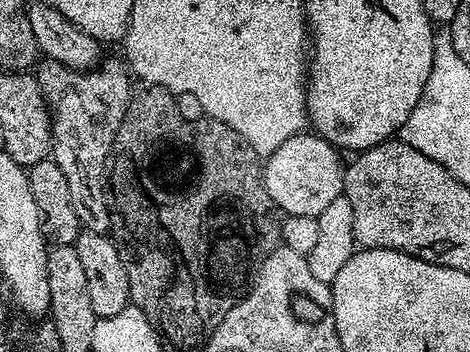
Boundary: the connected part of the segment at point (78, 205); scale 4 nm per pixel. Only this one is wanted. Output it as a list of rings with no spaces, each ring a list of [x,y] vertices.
[[[44,57],[35,66],[34,76],[52,119],[50,157],[66,175],[70,203],[77,219],[83,228],[108,233],[114,217],[106,200],[106,170],[110,165],[114,135],[126,115],[128,100],[134,96],[134,85],[128,82],[130,73],[123,64],[103,65],[95,71],[77,71]]]

